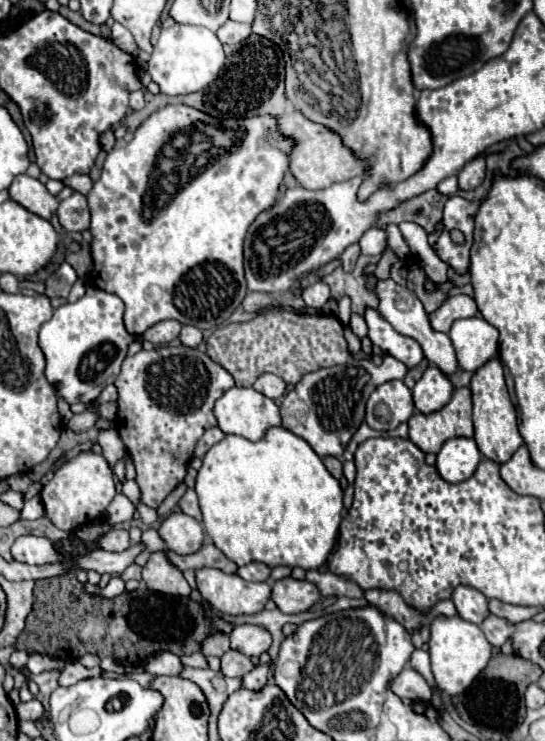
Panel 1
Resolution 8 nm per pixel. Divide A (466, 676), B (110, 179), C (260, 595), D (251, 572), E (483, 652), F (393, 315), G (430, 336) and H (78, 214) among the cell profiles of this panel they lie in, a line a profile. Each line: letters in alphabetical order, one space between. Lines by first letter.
A E
B
C
D
F G
H

